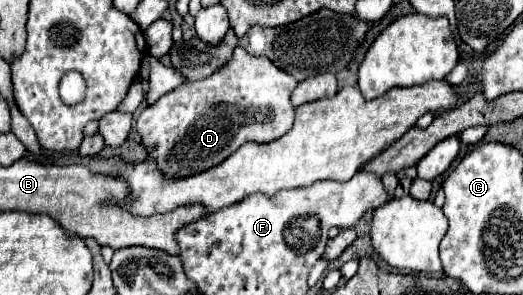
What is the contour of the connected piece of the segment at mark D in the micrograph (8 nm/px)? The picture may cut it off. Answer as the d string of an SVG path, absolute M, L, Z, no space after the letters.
M235 46L231 60L209 78L181 84L141 112L137 120L137 132L141 136L141 144L147 148L145 160L153 160L159 172L163 172L163 176L167 178L185 178L221 164L245 142L273 142L279 136L287 134L293 126L295 110L289 98L295 86L297 80L291 78L291 74L279 70L269 58L251 56L241 46Z

